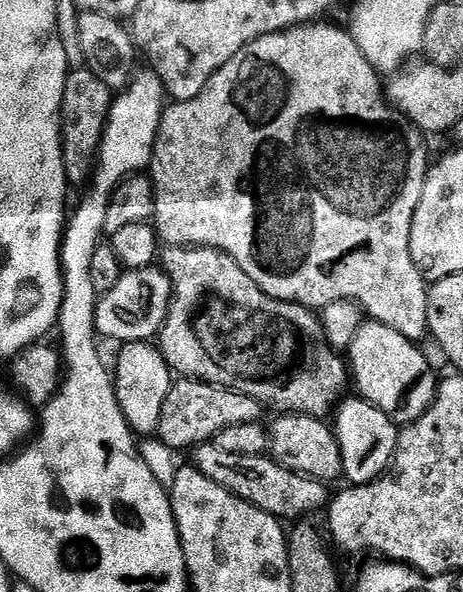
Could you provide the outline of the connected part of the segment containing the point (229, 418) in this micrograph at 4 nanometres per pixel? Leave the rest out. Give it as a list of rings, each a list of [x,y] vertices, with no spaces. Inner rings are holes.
[[[181,377],[173,381],[166,396],[166,404],[162,404],[158,438],[175,452],[188,452],[203,442],[213,441],[218,432],[234,424],[260,422],[260,410],[262,411],[262,403],[248,394],[225,390],[223,386],[213,386],[211,382],[202,382],[198,378]]]

